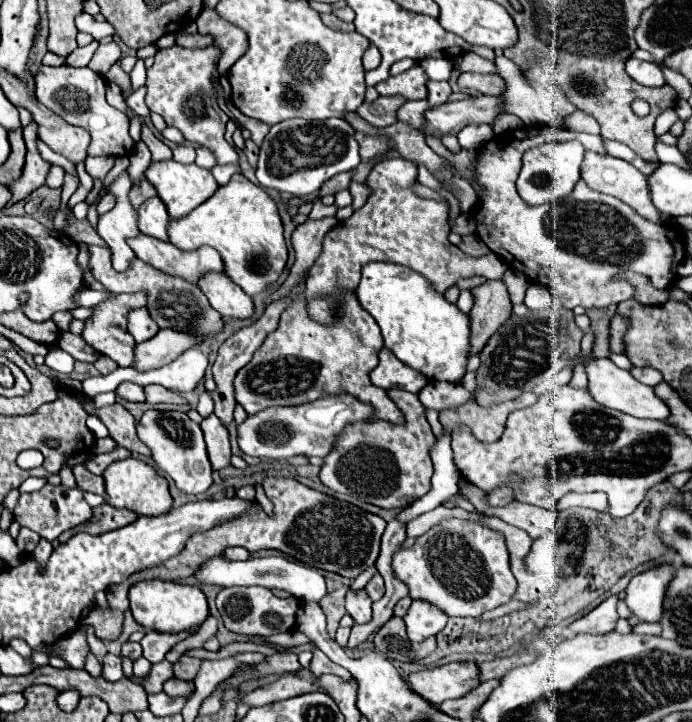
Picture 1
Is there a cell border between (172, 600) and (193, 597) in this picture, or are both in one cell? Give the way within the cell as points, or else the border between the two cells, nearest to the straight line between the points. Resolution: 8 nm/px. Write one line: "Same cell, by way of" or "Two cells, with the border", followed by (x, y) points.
Same cell, by way of (179, 609)

